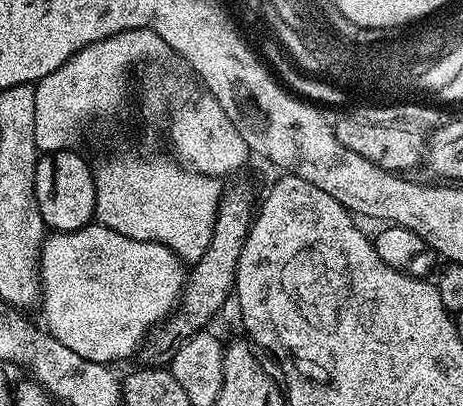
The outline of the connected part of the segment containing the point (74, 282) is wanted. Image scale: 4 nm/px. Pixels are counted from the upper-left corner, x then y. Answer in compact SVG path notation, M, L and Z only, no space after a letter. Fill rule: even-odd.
M94 221L88 227L78 231L55 231L46 238L41 245L41 302L39 311L45 314L44 326L50 335L54 335L67 349L79 353L82 357L87 357L90 361L117 365L120 359L125 359L128 355L136 356L139 348L150 338L154 327L169 318L178 306L181 293L185 289L187 278L187 267L180 255L177 255L167 245L162 243L148 243L147 241L135 241L131 237L123 237L123 233L115 233L115 229L107 229L100 223Z

